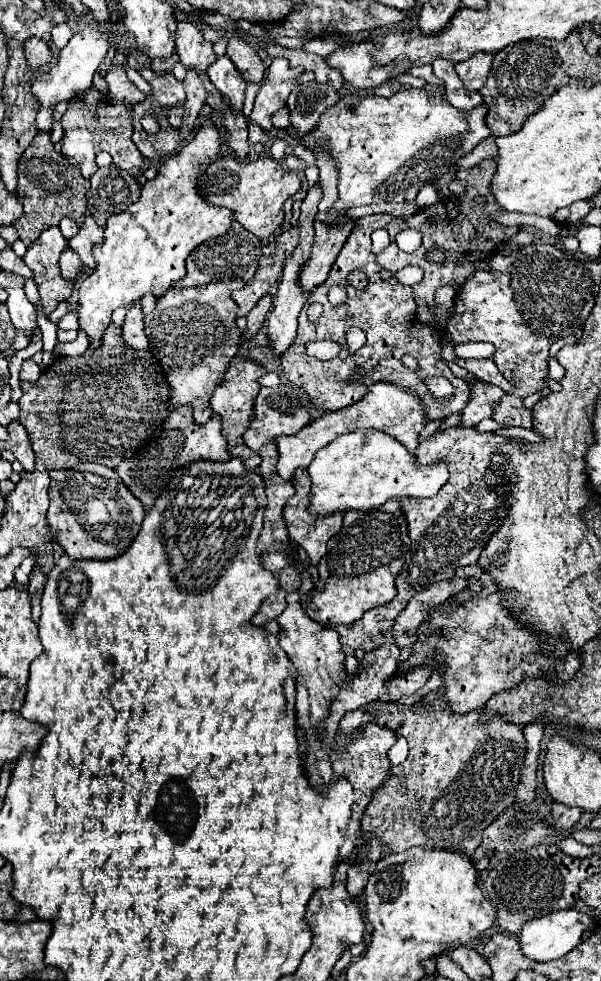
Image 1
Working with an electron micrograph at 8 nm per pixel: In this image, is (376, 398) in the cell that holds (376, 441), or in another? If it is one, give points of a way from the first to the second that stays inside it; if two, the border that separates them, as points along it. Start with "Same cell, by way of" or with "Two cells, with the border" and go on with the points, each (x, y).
Two cells, with the border (337, 439), (340, 436), (362, 431), (363, 429), (378, 429), (385, 432), (385, 435), (395, 438), (406, 447), (410, 454), (414, 455)

